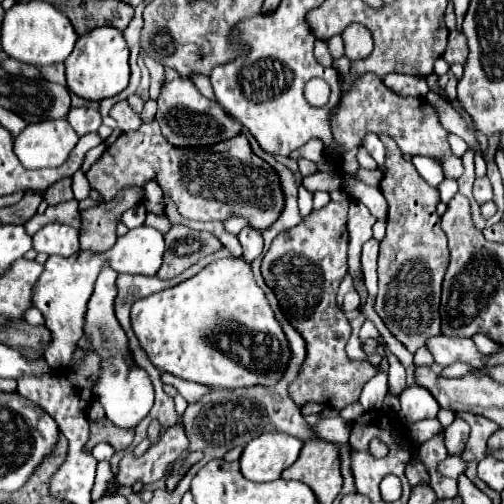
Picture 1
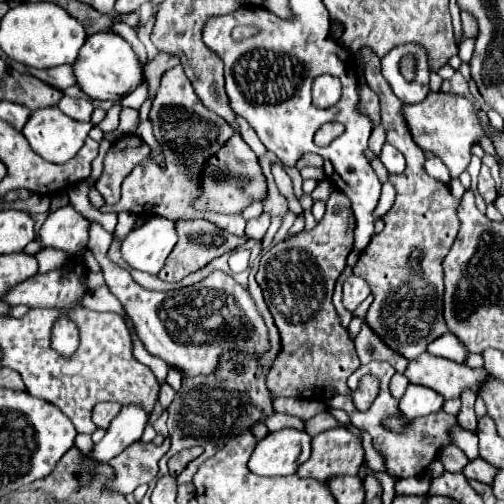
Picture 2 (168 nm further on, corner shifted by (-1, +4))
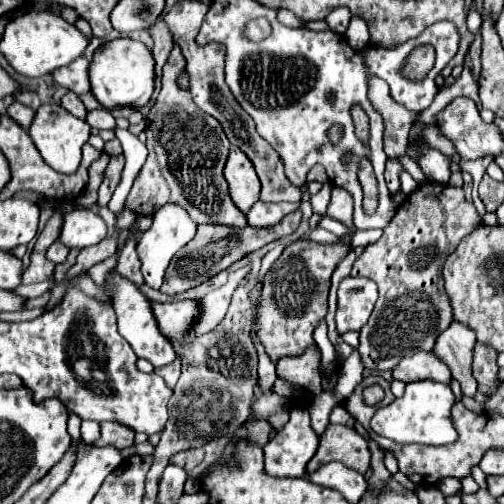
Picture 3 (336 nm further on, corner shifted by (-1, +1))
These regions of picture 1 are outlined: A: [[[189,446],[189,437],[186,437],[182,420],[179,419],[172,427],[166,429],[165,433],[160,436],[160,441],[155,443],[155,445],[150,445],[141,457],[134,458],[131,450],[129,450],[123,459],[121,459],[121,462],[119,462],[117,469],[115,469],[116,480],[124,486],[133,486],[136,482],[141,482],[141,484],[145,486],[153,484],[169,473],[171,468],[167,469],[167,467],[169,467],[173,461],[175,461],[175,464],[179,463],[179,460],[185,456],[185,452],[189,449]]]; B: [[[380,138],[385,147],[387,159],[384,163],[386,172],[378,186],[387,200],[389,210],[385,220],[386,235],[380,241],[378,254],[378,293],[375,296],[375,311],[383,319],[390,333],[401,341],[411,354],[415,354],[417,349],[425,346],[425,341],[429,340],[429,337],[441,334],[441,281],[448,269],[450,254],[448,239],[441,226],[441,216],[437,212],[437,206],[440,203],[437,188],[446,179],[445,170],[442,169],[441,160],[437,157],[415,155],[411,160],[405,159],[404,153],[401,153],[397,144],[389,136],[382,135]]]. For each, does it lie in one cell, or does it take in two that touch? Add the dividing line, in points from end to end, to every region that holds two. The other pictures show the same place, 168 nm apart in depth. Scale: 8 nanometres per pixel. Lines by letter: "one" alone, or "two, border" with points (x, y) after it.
A: one
B: two, border (410, 160), (417, 172), (436, 188)

